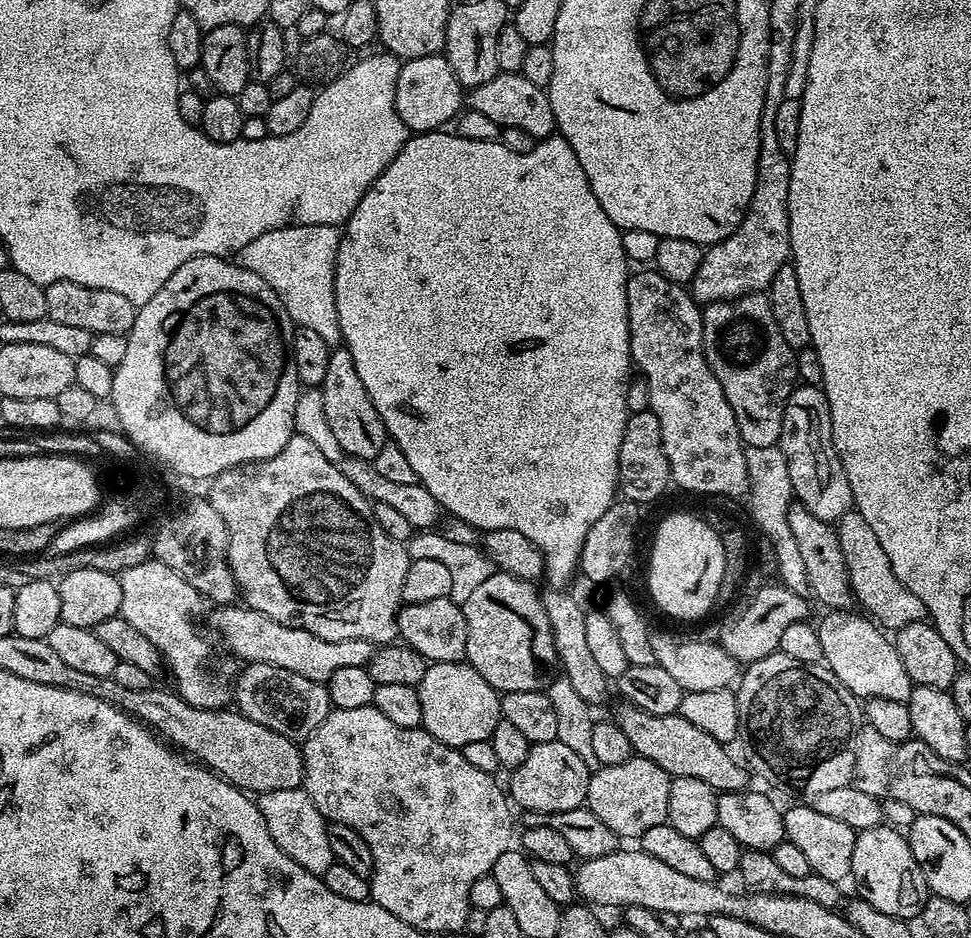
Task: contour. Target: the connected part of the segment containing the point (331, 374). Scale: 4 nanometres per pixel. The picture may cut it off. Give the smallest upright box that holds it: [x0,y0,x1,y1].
[320,346,390,462]

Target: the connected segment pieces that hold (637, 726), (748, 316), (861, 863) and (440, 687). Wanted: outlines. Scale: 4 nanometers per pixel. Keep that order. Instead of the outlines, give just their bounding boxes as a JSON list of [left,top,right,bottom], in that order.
[[614,702,749,794],[703,294,798,448],[851,822,930,921],[418,660,501,749]]

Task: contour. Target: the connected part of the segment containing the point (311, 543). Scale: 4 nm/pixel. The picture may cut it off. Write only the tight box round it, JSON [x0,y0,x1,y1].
[206,434,410,646]

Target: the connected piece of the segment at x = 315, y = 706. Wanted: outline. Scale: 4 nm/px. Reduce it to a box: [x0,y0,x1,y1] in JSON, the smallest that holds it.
[234,664,328,742]

